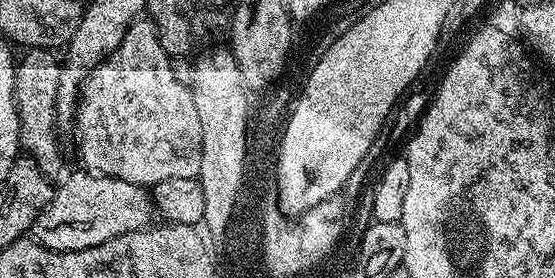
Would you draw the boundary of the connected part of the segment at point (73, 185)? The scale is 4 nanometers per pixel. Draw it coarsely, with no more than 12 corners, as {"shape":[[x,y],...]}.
{"shape":[[82,168],[34,221],[83,250],[151,225],[147,187]]}

